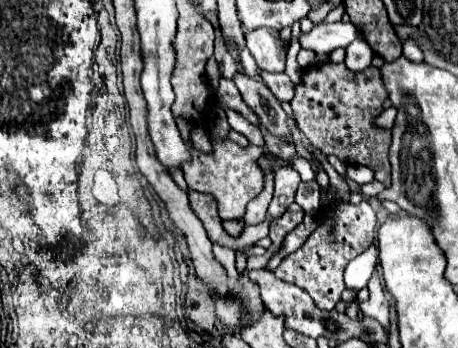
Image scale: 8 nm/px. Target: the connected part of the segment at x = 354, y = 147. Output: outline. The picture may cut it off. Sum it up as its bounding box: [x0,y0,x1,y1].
[290,63,390,185]

